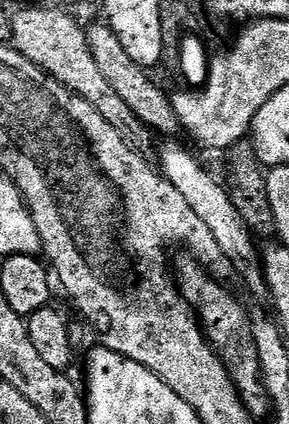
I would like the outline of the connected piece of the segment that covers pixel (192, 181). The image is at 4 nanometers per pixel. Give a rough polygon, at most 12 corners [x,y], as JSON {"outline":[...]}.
{"outline":[[176,142],[162,175],[206,222],[256,296],[268,296],[258,244],[229,190]]}

